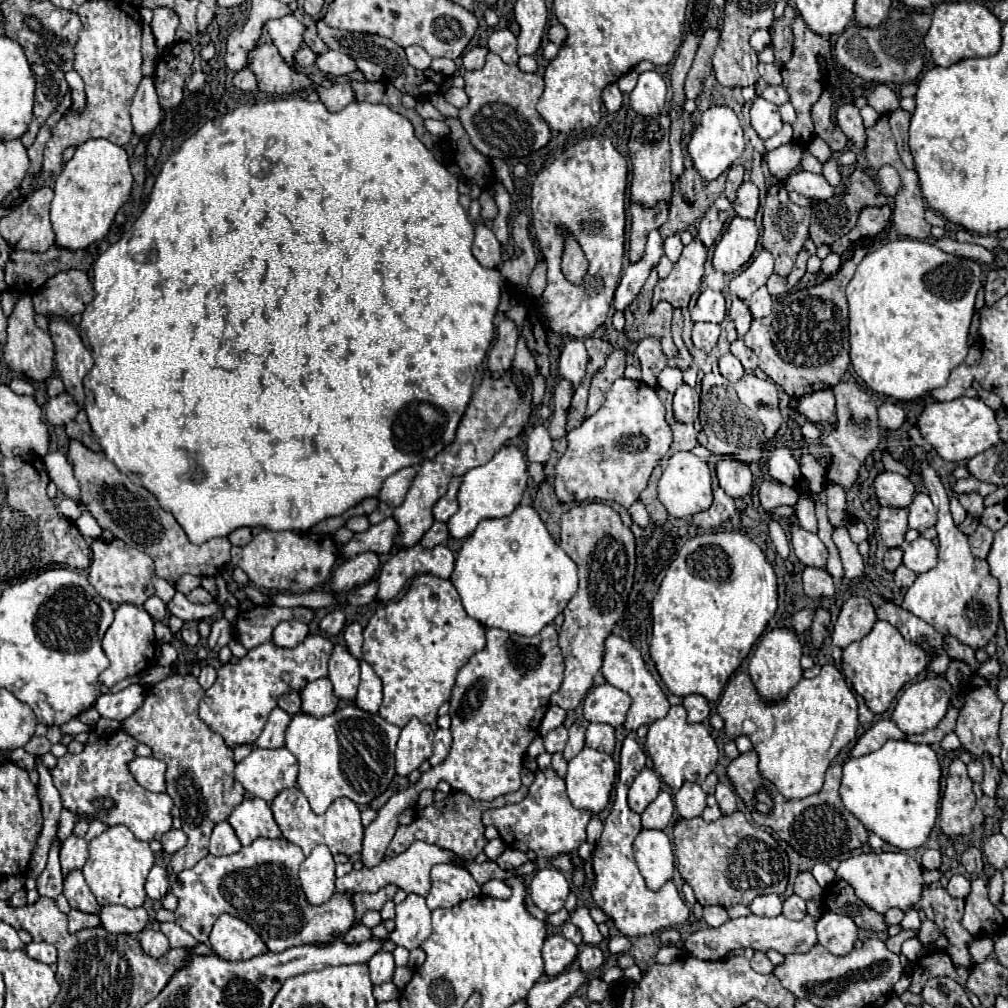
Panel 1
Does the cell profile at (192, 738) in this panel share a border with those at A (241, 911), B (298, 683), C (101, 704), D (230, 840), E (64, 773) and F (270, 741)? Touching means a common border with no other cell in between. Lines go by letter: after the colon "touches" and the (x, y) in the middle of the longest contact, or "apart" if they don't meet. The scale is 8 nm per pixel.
A: touches (191, 866)
B: touches (208, 726)
C: touches (137, 708)
D: touches (211, 832)
E: touches (130, 734)
F: apart

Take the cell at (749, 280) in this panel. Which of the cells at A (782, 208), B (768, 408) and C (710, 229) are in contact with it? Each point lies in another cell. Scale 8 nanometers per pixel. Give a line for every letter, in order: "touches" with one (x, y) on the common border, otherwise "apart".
A: touches (773, 258)
B: apart
C: apart

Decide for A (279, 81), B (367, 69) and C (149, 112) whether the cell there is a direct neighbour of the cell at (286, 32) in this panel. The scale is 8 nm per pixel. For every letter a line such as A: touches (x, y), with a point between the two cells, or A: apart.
A: touches (282, 57)
B: apart
C: apart

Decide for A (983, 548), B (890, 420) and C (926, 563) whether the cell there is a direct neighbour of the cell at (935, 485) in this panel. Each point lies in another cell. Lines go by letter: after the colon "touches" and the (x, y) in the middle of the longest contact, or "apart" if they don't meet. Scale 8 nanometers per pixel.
A: touches (971, 552)
B: apart
C: touches (935, 566)

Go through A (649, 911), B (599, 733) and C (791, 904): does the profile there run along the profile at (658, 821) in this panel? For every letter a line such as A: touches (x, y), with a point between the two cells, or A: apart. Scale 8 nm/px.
A: touches (641, 821)
B: apart
C: apart

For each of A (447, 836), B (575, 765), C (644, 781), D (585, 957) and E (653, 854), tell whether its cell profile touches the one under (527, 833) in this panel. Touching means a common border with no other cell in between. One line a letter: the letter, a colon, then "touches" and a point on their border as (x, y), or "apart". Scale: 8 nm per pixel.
A: touches (510, 803)
B: touches (571, 802)
C: apart
D: apart
E: apart

